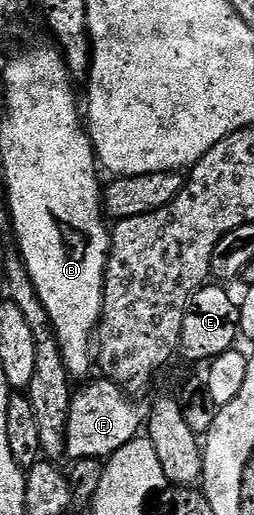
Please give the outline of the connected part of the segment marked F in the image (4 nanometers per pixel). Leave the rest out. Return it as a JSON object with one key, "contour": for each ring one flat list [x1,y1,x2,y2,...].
{"contour":[[103,377,97,378,97,383,88,383,84,388,77,390,72,397,72,404,68,406,68,422,64,425,62,442,69,460,77,459,99,459,107,460,108,456,114,454,122,445,126,445,131,439,141,434,146,423,146,415,136,403,131,403,129,396,117,385]]}

